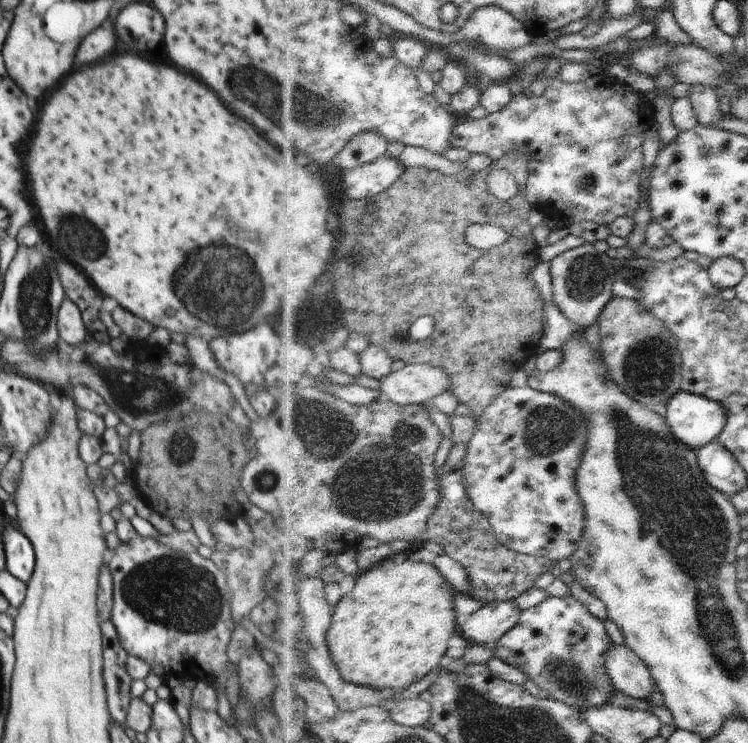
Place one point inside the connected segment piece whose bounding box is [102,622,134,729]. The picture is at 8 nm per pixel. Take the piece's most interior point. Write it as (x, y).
(118, 679)

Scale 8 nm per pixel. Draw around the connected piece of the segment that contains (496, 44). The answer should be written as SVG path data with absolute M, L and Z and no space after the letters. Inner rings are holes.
M500 5L478 9L456 38L458 43L474 40L501 51L517 51L534 40L528 26Z

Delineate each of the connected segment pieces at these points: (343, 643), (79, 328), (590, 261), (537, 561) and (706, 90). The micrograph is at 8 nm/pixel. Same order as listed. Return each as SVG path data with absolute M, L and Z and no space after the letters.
M393 558L388 559L385 563L381 563L368 572L362 573L357 578L354 590L346 594L335 609L325 611L324 616L329 619L331 624L331 629L327 636L327 641L329 642L328 649L331 652L332 660L334 660L337 666L341 668L343 677L348 682L371 686L380 690L389 688L406 690L406 688L410 688L414 682L420 682L422 678L426 678L426 676L438 672L445 663L448 662L446 654L448 654L450 646L459 642L459 624L462 620L457 607L456 588L451 584L450 579L446 578L446 575L438 568L438 566L434 563L412 562L412 560L409 559L401 564L396 564Z
M68 297L62 301L57 316L60 340L71 345L80 344L88 338L87 330L78 305Z
M590 243L570 249L552 260L555 303L576 325L577 332L585 333L590 326L599 322L606 306L615 297L614 284L620 269L619 262L606 253L598 252Z
M470 414L454 415L450 420L454 446L443 468L441 505L429 522L430 540L445 546L447 554L469 570L473 582L472 598L487 603L513 601L536 587L548 568L557 569L558 563L554 563L549 557L516 552L497 537L490 518L477 509L467 489L465 466L469 458L470 443L477 433L478 419Z
M693 85L693 93L690 100L697 110L697 118L705 127L720 126L726 118L732 118L730 114L723 115L722 102L718 98L717 88L710 85Z

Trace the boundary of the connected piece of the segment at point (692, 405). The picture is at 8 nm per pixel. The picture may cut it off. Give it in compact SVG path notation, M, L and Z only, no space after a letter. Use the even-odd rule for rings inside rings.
M684 390L669 402L666 415L674 434L696 450L718 440L728 417L721 402Z

